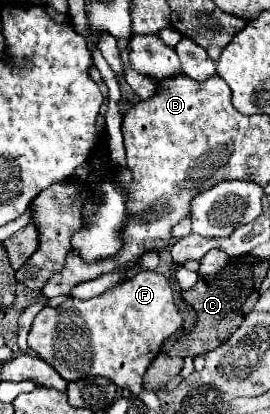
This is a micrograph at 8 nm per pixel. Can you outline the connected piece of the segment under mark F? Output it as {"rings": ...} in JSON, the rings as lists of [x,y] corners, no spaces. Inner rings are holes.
{"rings":[[[136,271],[124,283],[92,299],[68,299],[60,307],[44,305],[32,321],[28,345],[66,381],[90,375],[112,379],[132,393],[142,391],[142,377],[160,353],[162,341],[182,325],[170,281],[156,271]]]}

